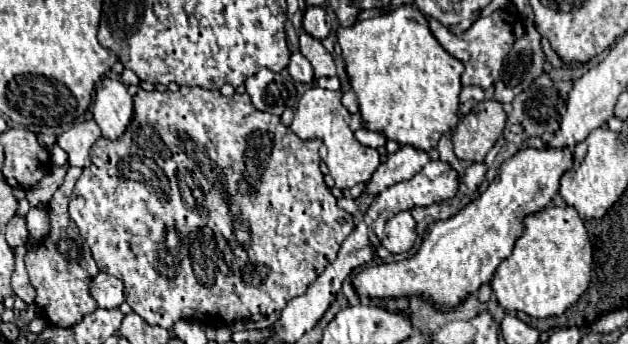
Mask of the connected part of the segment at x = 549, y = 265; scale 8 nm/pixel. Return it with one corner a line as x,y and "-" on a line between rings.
545,207
523,219
523,233
513,253
497,267
491,289
505,311
523,311
529,317
561,315
589,287
593,249
587,227
573,207

